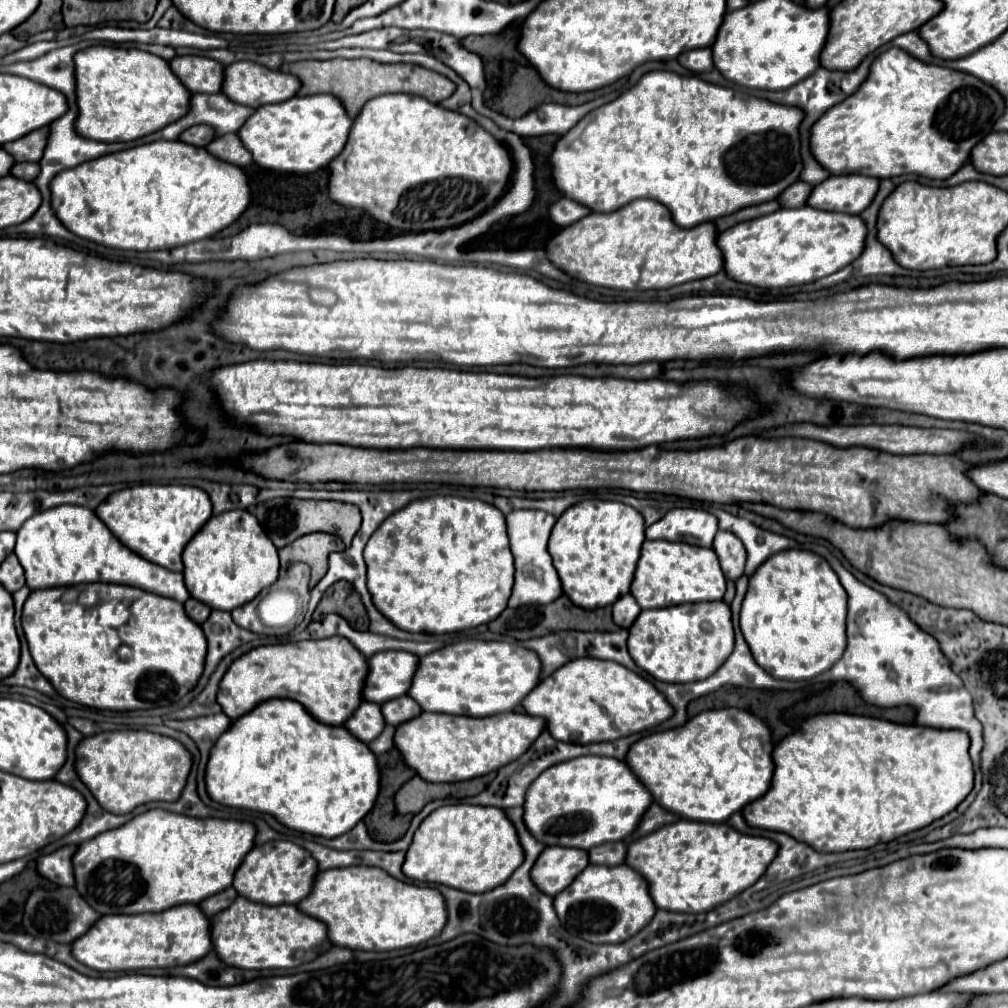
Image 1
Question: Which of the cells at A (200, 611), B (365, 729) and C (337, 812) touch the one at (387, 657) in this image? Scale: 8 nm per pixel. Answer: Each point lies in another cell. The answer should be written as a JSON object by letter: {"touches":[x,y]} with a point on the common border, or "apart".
{"A":"apart","B":{"touches":[372,701]},"C":"apart"}

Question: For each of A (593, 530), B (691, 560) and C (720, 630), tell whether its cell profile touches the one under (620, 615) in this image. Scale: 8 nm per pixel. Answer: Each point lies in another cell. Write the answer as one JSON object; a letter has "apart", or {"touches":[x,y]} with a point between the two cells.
{"A":{"touches":[620,596]},"B":{"touches":[636,601]},"C":{"touches":[634,619]}}

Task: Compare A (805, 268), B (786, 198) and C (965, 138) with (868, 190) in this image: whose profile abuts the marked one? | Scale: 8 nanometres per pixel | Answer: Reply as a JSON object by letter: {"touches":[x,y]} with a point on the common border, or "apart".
{"A":{"touches":[831,211]},"B":{"touches":[809,194]},"C":{"touches":[856,173]}}

